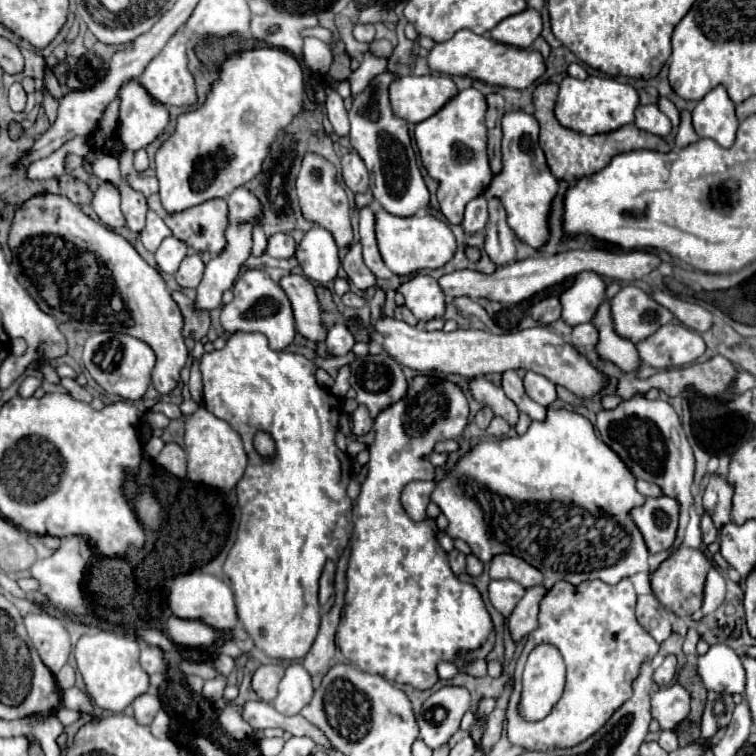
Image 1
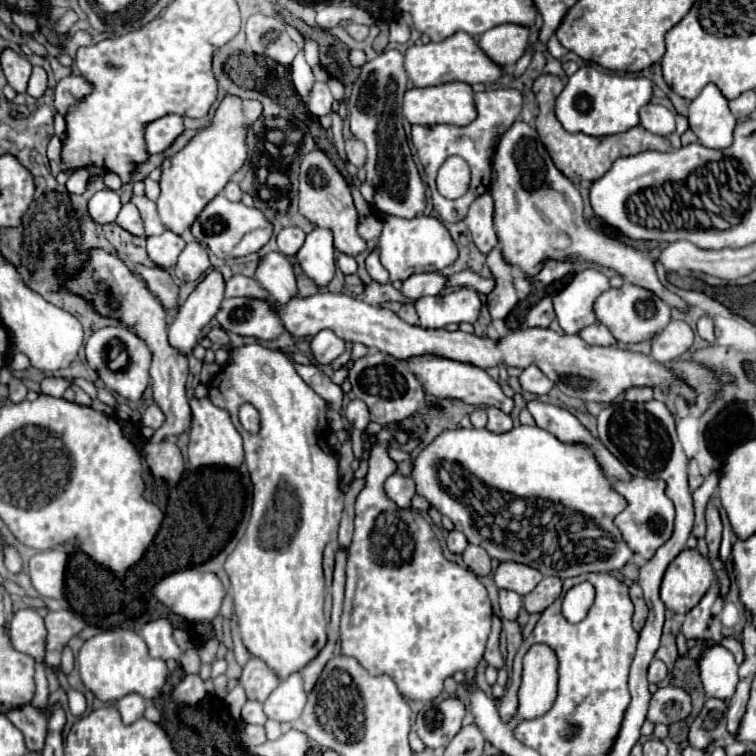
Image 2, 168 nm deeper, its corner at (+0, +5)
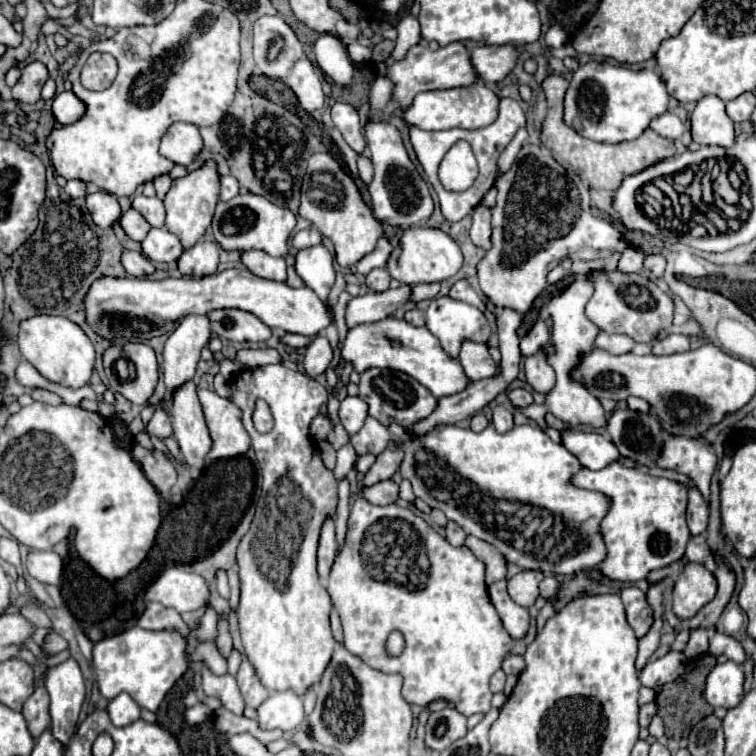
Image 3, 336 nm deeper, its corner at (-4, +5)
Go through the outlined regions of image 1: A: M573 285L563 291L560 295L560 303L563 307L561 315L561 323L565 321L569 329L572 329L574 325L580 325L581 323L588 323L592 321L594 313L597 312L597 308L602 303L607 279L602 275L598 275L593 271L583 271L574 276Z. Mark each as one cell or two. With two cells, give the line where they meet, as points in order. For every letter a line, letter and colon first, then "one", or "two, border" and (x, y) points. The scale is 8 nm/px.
A: one

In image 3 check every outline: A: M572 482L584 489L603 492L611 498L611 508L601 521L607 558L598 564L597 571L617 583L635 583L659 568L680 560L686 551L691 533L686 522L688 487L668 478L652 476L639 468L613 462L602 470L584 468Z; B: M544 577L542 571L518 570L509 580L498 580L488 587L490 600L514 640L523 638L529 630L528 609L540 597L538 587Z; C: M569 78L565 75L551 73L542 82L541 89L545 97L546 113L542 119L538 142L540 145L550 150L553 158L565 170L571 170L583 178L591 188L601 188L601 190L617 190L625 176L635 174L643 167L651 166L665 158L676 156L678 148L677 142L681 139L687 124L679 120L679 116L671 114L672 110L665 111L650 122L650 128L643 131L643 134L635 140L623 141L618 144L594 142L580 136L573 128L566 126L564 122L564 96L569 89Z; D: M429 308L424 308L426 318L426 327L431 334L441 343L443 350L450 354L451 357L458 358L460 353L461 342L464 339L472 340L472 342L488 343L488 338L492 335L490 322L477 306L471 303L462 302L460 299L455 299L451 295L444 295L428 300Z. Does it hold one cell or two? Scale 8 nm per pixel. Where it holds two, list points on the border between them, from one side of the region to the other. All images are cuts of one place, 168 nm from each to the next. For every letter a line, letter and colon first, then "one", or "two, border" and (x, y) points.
A: one
B: two, border (506, 580), (505, 586), (508, 595), (527, 609)
C: two, border (650, 128), (663, 136), (675, 143)
D: one

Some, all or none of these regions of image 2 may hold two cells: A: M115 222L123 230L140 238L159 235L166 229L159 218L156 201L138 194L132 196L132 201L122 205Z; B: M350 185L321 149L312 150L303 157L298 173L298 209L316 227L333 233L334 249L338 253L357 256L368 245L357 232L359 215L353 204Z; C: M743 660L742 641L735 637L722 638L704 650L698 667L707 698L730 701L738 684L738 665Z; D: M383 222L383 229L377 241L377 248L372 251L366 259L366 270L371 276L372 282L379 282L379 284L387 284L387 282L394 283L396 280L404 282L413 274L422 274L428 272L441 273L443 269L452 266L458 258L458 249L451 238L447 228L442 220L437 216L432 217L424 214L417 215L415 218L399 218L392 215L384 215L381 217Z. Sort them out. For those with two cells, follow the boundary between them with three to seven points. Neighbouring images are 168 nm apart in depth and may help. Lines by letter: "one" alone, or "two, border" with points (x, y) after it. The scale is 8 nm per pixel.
A: two, border (132, 201), (140, 214), (146, 235)
B: one
C: two, border (718, 643), (734, 657), (737, 665)
D: two, border (377, 247), (380, 263), (389, 274), (390, 281)

